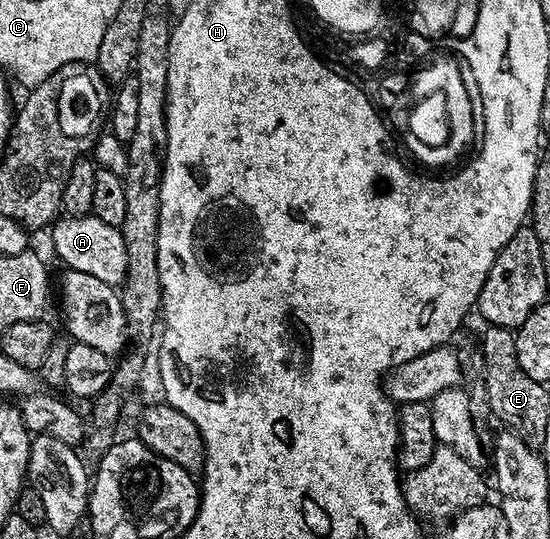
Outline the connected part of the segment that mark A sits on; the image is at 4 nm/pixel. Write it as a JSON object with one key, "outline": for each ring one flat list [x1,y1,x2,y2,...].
{"outline":[[68,215,57,218,51,224,52,247,56,255,65,264,67,270,78,273,90,273,106,281,111,287,119,288,128,276,128,258,126,257,126,241,119,227,106,225,97,215]]}

